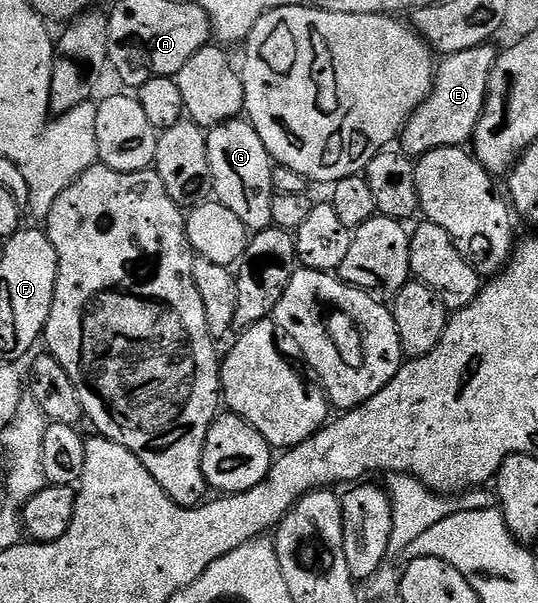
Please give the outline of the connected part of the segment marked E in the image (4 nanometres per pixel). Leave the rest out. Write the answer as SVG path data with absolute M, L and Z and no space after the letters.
M493 45L463 49L463 53L446 55L436 64L433 88L407 120L399 136L399 147L410 157L426 155L431 149L465 147L472 140L475 125L483 113L487 81L495 65L498 48Z

